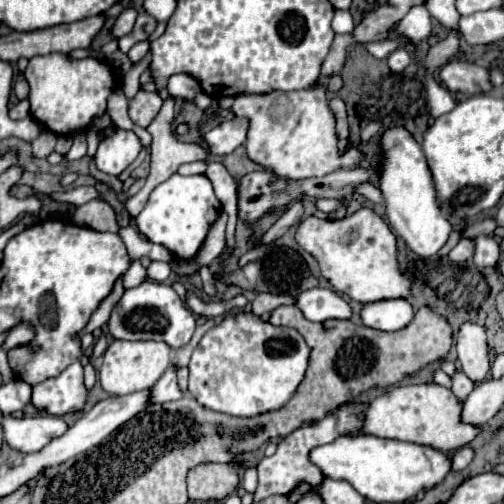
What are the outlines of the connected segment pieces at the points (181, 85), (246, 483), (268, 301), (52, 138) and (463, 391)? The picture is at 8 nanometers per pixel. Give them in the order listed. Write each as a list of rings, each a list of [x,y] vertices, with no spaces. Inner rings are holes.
[[[172,75],[170,77],[170,81],[168,81],[168,91],[170,91],[170,95],[174,95],[174,97],[184,97],[184,99],[192,99],[196,93],[200,93],[202,89],[200,89],[200,85],[194,81],[194,79],[190,79],[188,75]]]
[[[248,467],[248,469],[244,471],[244,477],[242,477],[242,487],[246,489],[246,493],[254,493],[254,491],[256,491],[256,485],[258,485],[256,469],[254,469],[254,467]]]
[[[258,293],[252,301],[252,313],[256,313],[258,317],[274,311],[276,307],[280,305],[288,305],[292,303],[294,297],[288,297],[288,295],[272,295],[272,293]]]
[[[50,131],[40,133],[32,141],[32,155],[38,157],[38,159],[44,159],[44,157],[48,157],[54,151],[54,145],[56,145],[56,135],[54,133],[50,133]]]
[[[456,371],[456,375],[452,377],[452,389],[454,389],[456,399],[462,403],[462,401],[472,393],[474,383],[472,383],[472,381],[468,381],[468,377],[466,377],[466,373],[464,373],[464,371]]]

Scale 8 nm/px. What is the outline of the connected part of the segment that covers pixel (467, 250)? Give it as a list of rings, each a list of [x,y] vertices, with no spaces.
[[[460,239],[458,245],[450,251],[450,259],[454,263],[464,263],[474,255],[474,239]]]

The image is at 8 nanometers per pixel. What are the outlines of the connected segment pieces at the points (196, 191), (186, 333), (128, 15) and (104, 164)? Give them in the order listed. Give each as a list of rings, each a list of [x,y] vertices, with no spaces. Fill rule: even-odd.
[[[174,173],[150,193],[144,209],[136,217],[136,223],[148,241],[168,247],[180,259],[192,259],[202,247],[208,229],[218,219],[220,211],[220,201],[216,201],[212,183],[206,175],[184,177]]]
[[[146,279],[142,285],[124,291],[120,303],[114,307],[110,321],[108,321],[108,333],[114,339],[128,339],[128,341],[142,341],[142,339],[154,339],[170,345],[172,349],[184,347],[196,329],[194,313],[180,303],[178,293],[166,285]]]
[[[128,7],[126,11],[122,11],[122,13],[118,15],[116,23],[112,25],[112,29],[110,29],[112,37],[120,39],[120,37],[124,37],[126,33],[130,33],[130,31],[134,29],[134,21],[136,21],[136,11],[134,11],[132,7]],[[114,31],[116,31],[116,33],[120,33],[120,35],[114,35]]]
[[[106,137],[98,145],[96,167],[108,175],[122,173],[140,153],[138,137]]]

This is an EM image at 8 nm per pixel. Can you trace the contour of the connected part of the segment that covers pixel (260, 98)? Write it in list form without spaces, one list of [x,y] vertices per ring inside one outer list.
[[[322,85],[288,93],[274,91],[268,95],[238,95],[234,99],[232,111],[234,115],[246,117],[250,121],[244,141],[250,161],[274,171],[280,177],[322,177],[342,167],[354,167],[364,157],[360,149],[350,145],[344,155],[338,153],[336,119],[328,107],[326,89]]]

